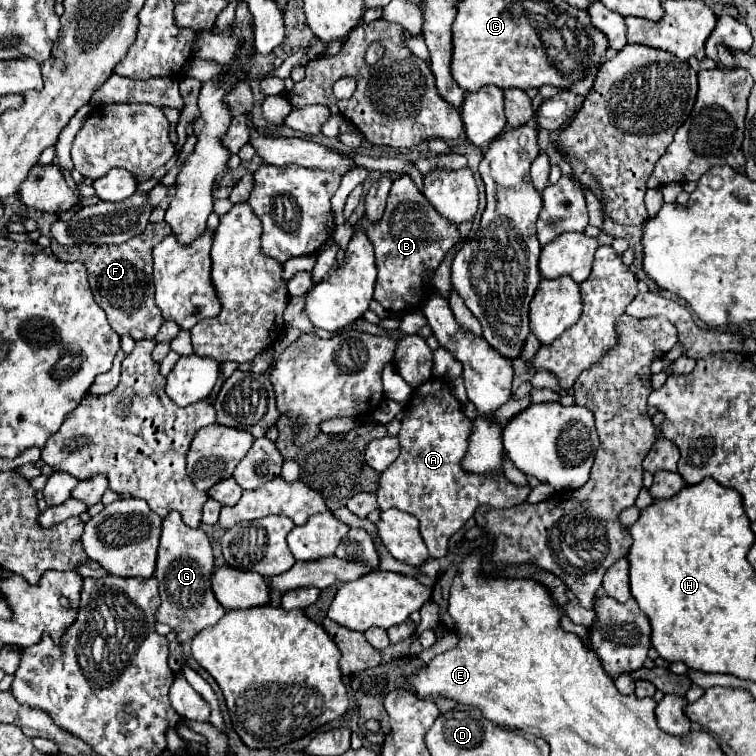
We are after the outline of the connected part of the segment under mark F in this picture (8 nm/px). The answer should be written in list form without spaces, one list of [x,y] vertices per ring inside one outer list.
[[[148,223],[144,233],[122,243],[122,245],[74,245],[64,247],[58,241],[50,241],[54,257],[60,261],[80,261],[88,269],[88,281],[98,305],[106,311],[110,327],[120,335],[138,339],[154,339],[164,317],[154,305],[154,283],[152,283],[152,247],[158,245],[170,233],[170,225]]]

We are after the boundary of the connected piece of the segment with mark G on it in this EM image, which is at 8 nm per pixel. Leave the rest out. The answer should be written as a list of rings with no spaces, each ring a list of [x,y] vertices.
[[[170,511],[162,521],[162,537],[154,573],[154,577],[160,583],[162,597],[162,605],[156,609],[156,621],[170,625],[172,631],[176,631],[178,635],[178,643],[190,641],[202,629],[216,625],[226,613],[226,609],[218,605],[210,587],[212,569],[214,555],[208,535],[200,527],[188,527],[178,511]]]

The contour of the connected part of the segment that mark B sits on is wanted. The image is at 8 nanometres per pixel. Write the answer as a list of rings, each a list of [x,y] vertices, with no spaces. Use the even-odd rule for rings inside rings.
[[[404,175],[392,183],[382,221],[374,225],[368,219],[362,219],[362,225],[376,251],[378,279],[374,287],[374,299],[380,301],[390,313],[408,313],[422,307],[418,305],[426,293],[422,285],[422,273],[426,269],[436,269],[448,249],[460,239],[454,223],[440,217],[426,197],[416,189],[414,181]]]

